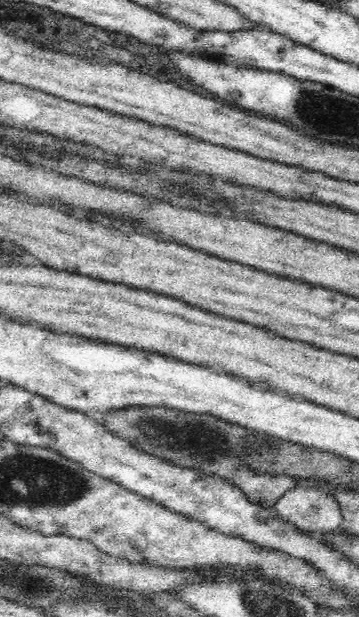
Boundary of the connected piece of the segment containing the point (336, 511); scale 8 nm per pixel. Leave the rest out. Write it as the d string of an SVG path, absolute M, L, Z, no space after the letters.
M297 486L285 492L273 508L284 521L316 536L342 524L340 504L321 487Z

